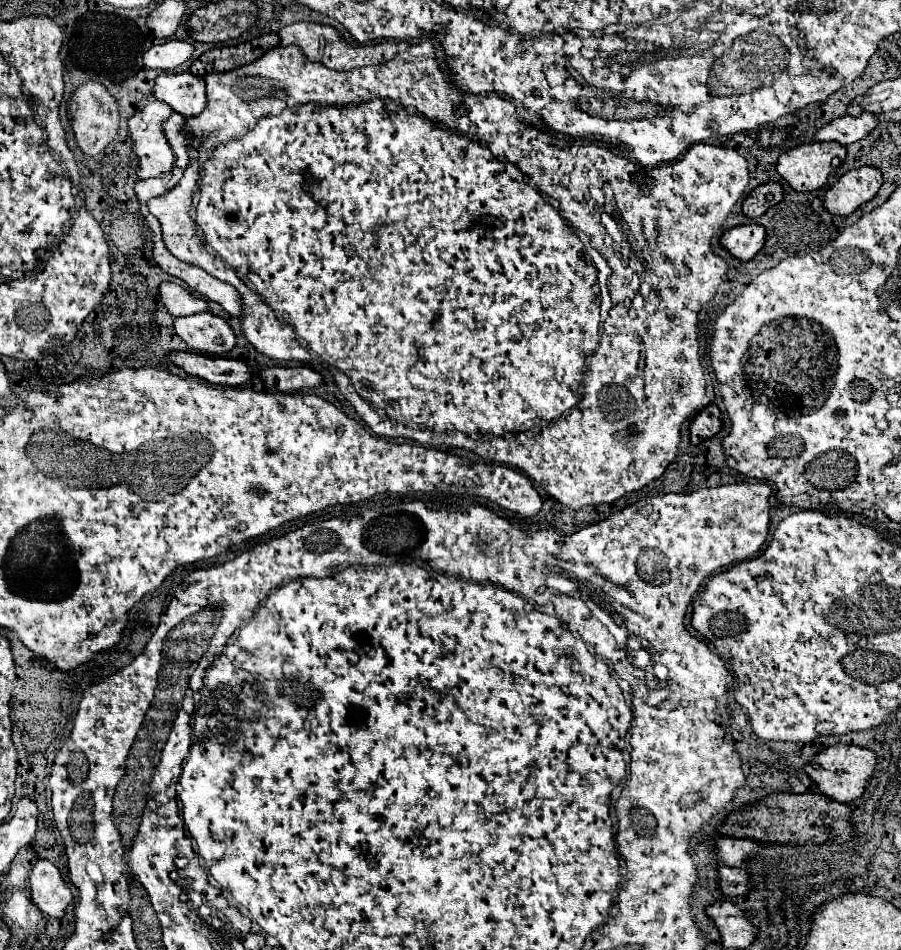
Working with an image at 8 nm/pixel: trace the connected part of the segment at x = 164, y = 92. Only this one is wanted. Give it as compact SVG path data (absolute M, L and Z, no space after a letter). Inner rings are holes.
M190 71L174 75L162 73L154 85L154 97L168 103L174 111L194 117L206 109L206 83Z

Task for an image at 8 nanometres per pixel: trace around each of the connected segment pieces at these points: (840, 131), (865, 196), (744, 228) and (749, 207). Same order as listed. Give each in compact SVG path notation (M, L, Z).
M844 115L834 119L832 123L824 125L816 133L816 141L836 141L840 145L850 145L862 137L866 137L872 129L878 127L878 115L862 115L862 117L852 117Z
M864 165L838 177L838 181L824 195L824 205L834 215L850 215L860 205L874 199L882 187L882 173L876 167Z
M750 223L750 225L738 225L728 229L722 235L722 245L738 259L752 259L766 241L766 229L762 225Z
M768 181L768 183L756 187L756 189L748 195L748 199L746 199L744 205L742 205L742 211L744 211L744 215L748 215L748 217L760 217L760 215L764 215L770 207L778 205L782 199L784 199L784 189L782 189L782 185L776 183L776 181Z

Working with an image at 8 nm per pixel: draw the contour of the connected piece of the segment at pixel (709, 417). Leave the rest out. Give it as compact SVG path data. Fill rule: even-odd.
M710 403L708 407L698 413L698 417L690 425L690 441L692 445L700 445L702 441L714 437L722 429L722 419L720 419L720 409Z

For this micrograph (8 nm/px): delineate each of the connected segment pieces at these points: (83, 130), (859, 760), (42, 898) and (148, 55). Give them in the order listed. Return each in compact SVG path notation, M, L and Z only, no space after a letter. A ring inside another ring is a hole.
M86 81L74 91L72 101L78 105L78 111L72 117L72 129L76 135L76 143L86 155L98 155L118 137L120 109L118 109L116 97L98 81Z
M856 745L828 747L822 753L818 753L818 757L814 757L812 763L806 765L806 773L812 777L812 781L816 781L820 793L824 793L824 795L828 795L840 803L852 803L858 797L862 797L874 771L876 771L876 753L870 749L864 749L864 747L856 747ZM838 769L846 771L846 775L838 777L836 775Z
M50 861L34 863L30 875L32 901L50 917L62 919L68 905L72 905L72 891L64 881L60 869Z
M166 41L144 53L144 65L156 71L172 71L192 59L194 45L186 41Z

